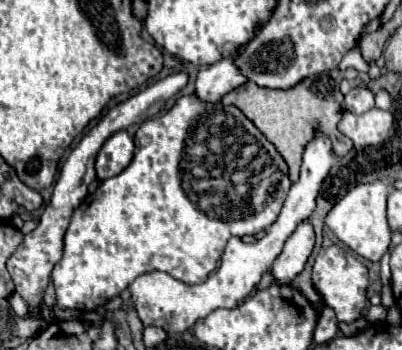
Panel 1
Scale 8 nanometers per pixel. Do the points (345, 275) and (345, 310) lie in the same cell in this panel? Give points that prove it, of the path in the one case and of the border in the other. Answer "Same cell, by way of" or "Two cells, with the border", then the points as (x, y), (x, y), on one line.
Same cell, by way of (349, 293)

